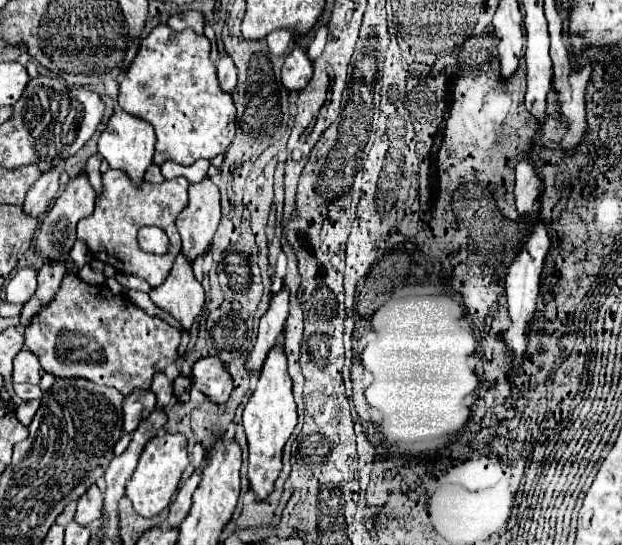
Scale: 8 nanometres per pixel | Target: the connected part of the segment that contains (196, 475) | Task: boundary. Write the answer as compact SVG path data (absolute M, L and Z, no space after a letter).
M202 469L194 471L194 473L192 473L192 477L184 483L184 487L178 491L178 495L176 495L174 503L170 505L170 513L168 513L168 527L178 527L178 525L186 519L186 515L188 515L188 511L190 511L190 503L192 503L194 487L198 487L198 481L200 481L200 471L202 471Z

